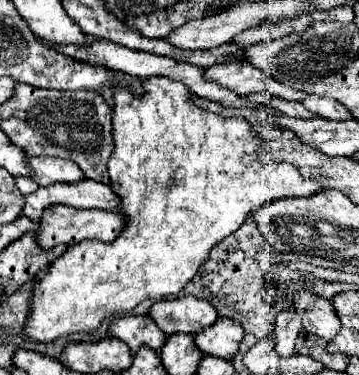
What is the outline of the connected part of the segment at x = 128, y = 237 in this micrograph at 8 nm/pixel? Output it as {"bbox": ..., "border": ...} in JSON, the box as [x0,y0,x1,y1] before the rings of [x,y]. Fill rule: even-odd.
{"bbox":[24,79,322,343],"border":[[[144,79],[144,83],[148,83],[148,95],[144,95],[144,99],[140,99],[140,103],[132,103],[132,95],[124,95],[124,91],[120,91],[120,95],[114,95],[112,123],[114,123],[116,147],[114,147],[114,153],[108,161],[108,173],[110,173],[110,179],[112,179],[110,185],[120,197],[120,205],[116,207],[116,211],[124,217],[126,225],[112,243],[82,241],[82,243],[70,245],[66,249],[66,253],[62,257],[58,257],[48,267],[46,273],[40,275],[40,281],[36,283],[36,289],[34,289],[34,295],[32,295],[32,313],[30,313],[28,325],[24,329],[24,333],[34,341],[50,343],[58,337],[66,337],[66,335],[72,335],[72,333],[90,333],[90,331],[98,329],[98,325],[102,323],[104,317],[112,317],[116,313],[132,311],[144,299],[162,299],[162,297],[168,297],[168,295],[178,295],[184,289],[184,285],[198,273],[200,265],[206,263],[210,249],[216,243],[220,243],[224,237],[234,233],[246,221],[246,217],[250,213],[258,211],[266,201],[282,199],[282,197],[310,197],[310,195],[322,191],[318,181],[304,179],[294,165],[276,163],[272,157],[268,157],[268,153],[264,149],[266,145],[254,133],[254,129],[250,127],[250,123],[246,119],[240,119],[240,117],[224,119],[222,115],[208,115],[206,111],[196,111],[196,107],[192,107],[192,103],[188,103],[188,95],[192,95],[192,91],[188,91],[188,87],[184,87],[182,83],[172,83],[170,79]]]}

